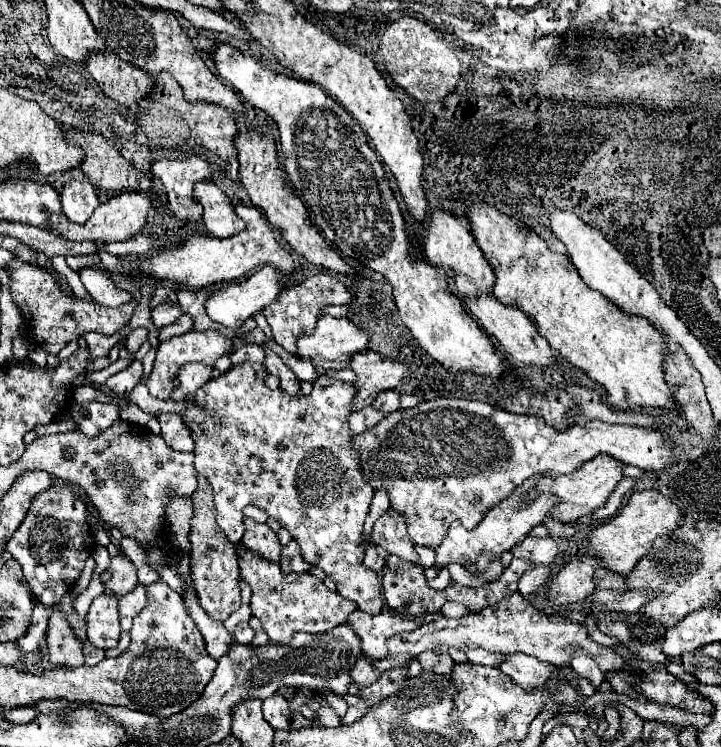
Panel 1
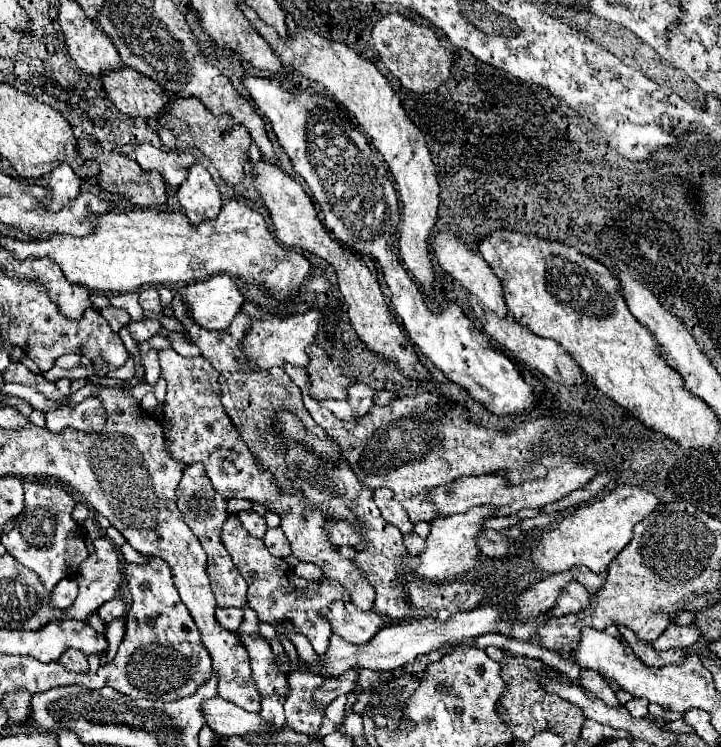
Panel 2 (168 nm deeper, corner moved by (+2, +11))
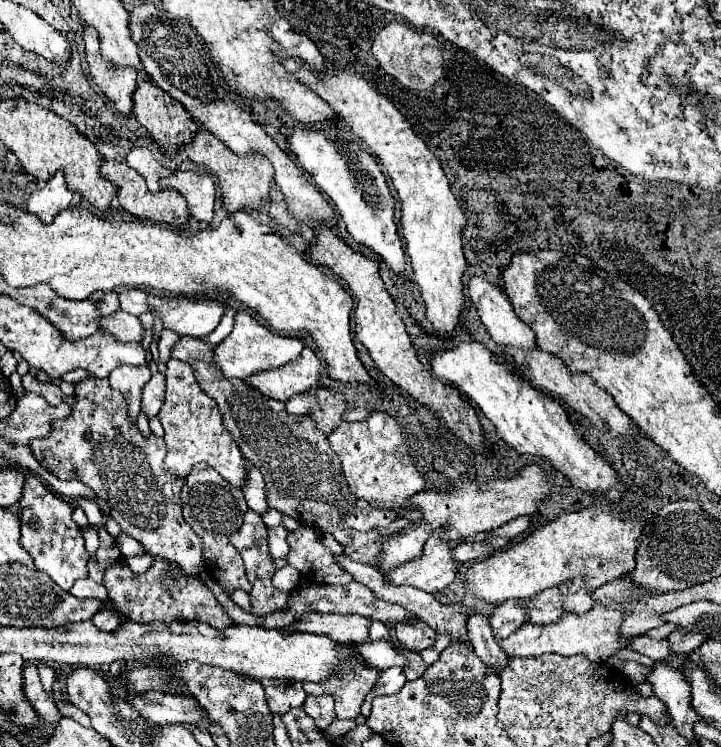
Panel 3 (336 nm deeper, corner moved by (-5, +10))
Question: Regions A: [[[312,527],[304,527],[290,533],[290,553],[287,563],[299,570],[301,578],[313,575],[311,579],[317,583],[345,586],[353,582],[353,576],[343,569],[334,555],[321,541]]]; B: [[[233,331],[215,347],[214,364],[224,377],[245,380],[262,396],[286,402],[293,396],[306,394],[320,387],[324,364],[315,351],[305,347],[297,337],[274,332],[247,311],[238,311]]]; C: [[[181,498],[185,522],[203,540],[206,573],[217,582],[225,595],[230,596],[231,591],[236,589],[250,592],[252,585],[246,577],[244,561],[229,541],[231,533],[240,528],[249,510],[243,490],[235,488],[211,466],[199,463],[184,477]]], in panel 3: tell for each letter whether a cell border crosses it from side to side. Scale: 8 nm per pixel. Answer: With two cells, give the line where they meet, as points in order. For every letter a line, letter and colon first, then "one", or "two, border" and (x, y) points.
A: one
B: two, border (304, 346), (298, 358), (292, 363), (269, 368), (244, 379)
C: one

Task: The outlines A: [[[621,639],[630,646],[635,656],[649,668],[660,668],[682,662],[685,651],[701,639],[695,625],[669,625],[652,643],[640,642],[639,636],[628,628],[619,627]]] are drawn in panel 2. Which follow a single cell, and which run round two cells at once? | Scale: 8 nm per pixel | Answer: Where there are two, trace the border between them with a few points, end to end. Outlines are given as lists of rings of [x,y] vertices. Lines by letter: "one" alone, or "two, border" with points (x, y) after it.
A: two, border (650, 643), (657, 651), (671, 647), (682, 647), (685, 650)

